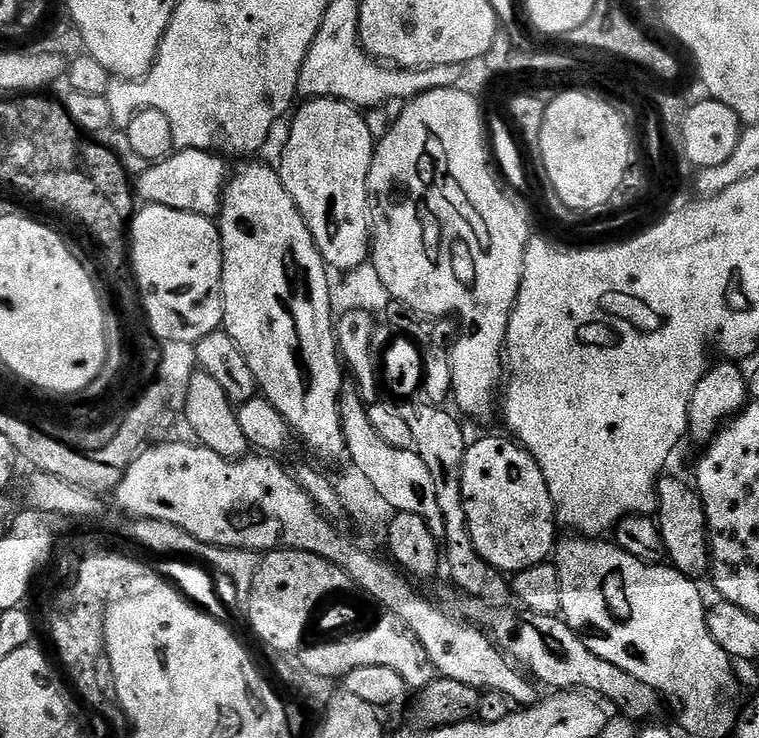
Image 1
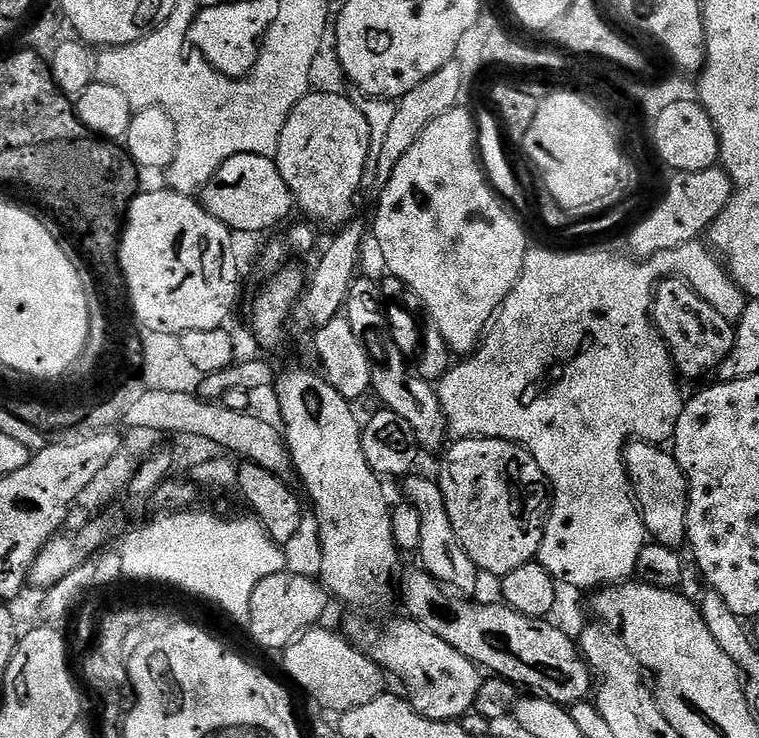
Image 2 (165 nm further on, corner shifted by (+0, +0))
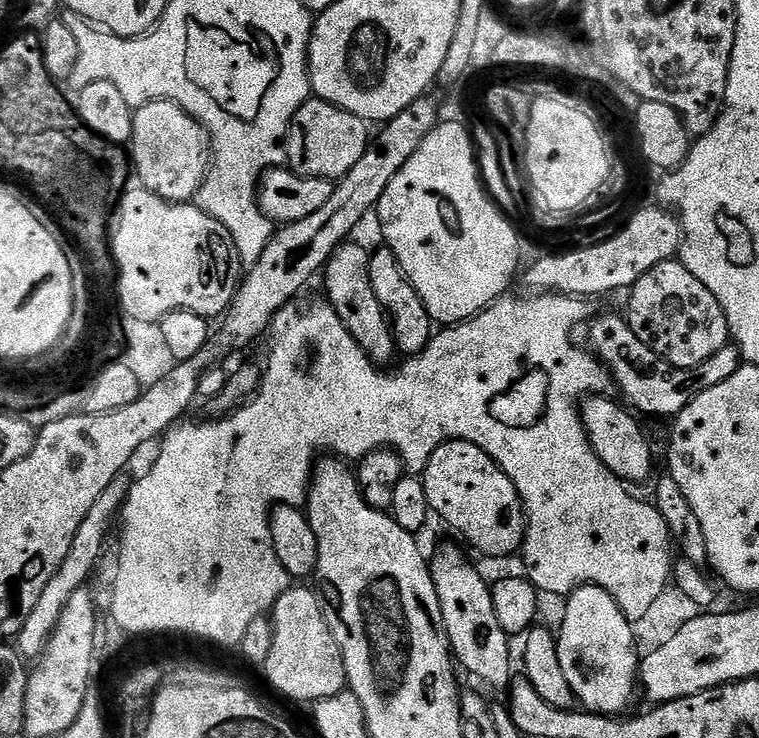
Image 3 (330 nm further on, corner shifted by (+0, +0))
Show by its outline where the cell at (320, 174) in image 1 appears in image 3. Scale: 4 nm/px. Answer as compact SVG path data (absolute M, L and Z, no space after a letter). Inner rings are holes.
M310 98L298 110L288 131L287 167L297 176L317 176L319 180L339 181L362 158L370 143L369 125L362 118L319 98Z

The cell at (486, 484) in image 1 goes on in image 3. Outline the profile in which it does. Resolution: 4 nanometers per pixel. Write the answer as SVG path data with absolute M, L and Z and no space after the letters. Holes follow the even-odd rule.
M465 440L444 443L430 456L422 479L429 509L464 536L474 549L492 558L502 558L521 549L526 527L523 500L509 476L480 447Z

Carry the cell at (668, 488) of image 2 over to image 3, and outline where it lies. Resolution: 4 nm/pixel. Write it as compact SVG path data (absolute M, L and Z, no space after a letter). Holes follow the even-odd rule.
M592 394L580 406L580 417L590 438L590 446L594 446L594 454L598 454L601 462L622 481L648 479L651 481L652 444L648 441L643 426L635 420L637 417L619 399L616 401L607 400L608 398L604 394Z

